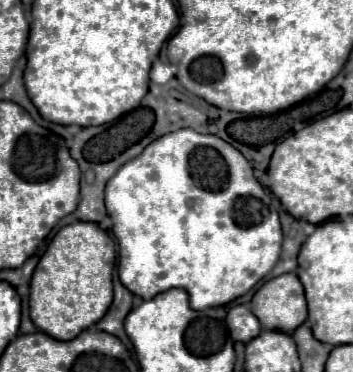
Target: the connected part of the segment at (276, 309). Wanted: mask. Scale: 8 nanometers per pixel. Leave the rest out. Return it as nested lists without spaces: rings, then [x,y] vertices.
[[[281,274],[265,282],[249,306],[265,330],[291,334],[307,320],[307,300],[297,274]]]

